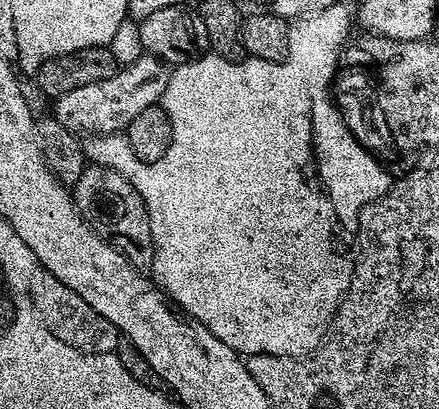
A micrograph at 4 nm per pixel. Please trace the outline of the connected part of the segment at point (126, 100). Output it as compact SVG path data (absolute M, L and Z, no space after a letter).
M142 53L131 63L119 66L108 81L92 81L92 85L80 85L80 89L72 89L72 93L57 96L53 100L52 115L60 121L60 125L75 133L90 131L86 133L94 137L122 133L132 117L144 113L144 109L155 106L161 100L169 80L167 64L154 55Z

